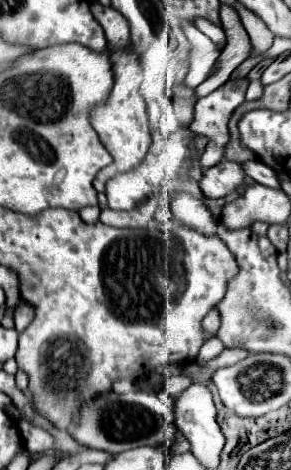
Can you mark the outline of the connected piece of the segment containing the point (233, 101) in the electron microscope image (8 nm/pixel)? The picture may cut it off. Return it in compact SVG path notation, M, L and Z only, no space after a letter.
M231 79L219 89L215 89L211 95L201 97L197 101L195 119L189 125L189 129L197 135L207 137L205 153L199 159L203 169L217 165L223 159L223 147L229 141L227 121L233 109L245 101L247 85L247 79Z

